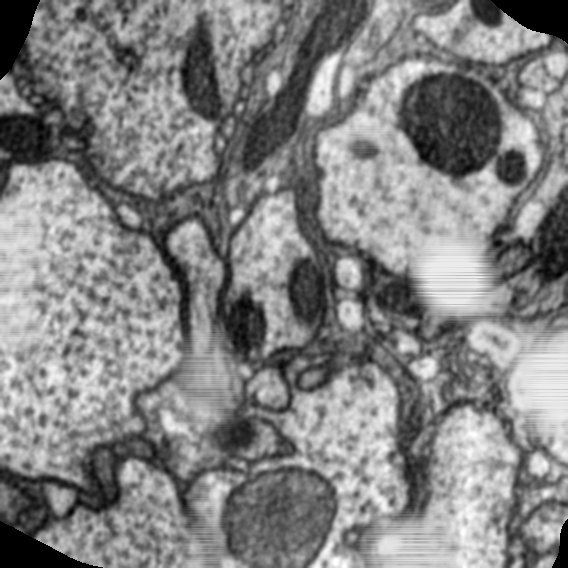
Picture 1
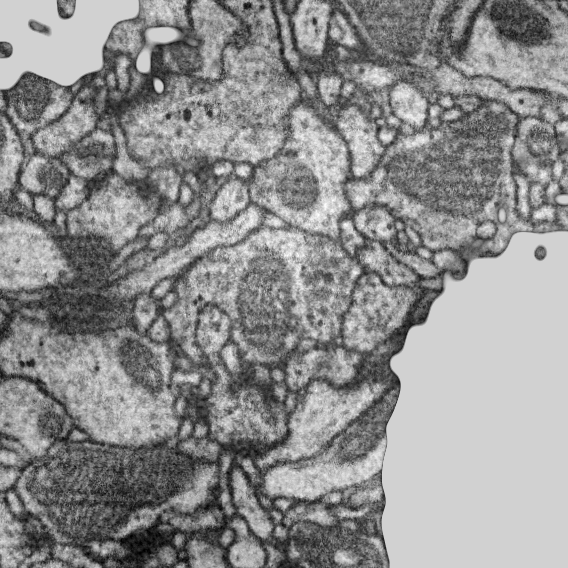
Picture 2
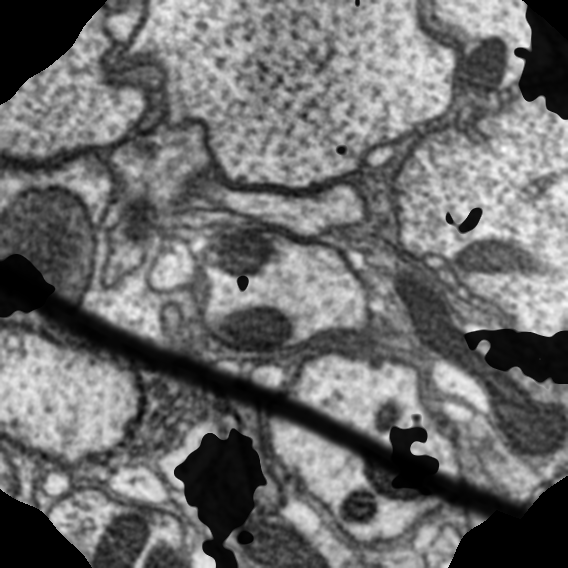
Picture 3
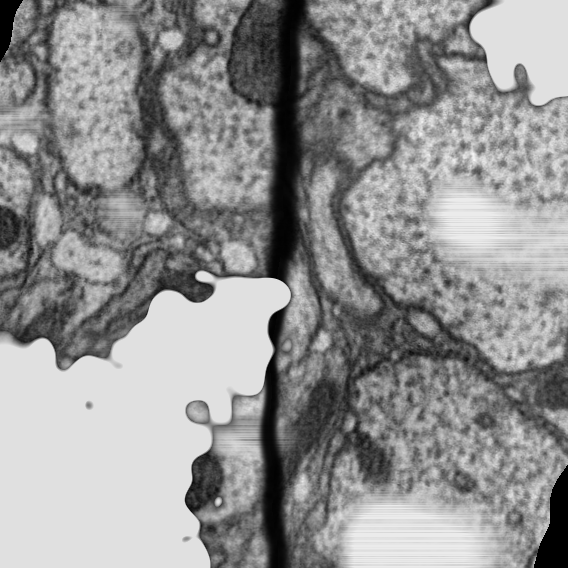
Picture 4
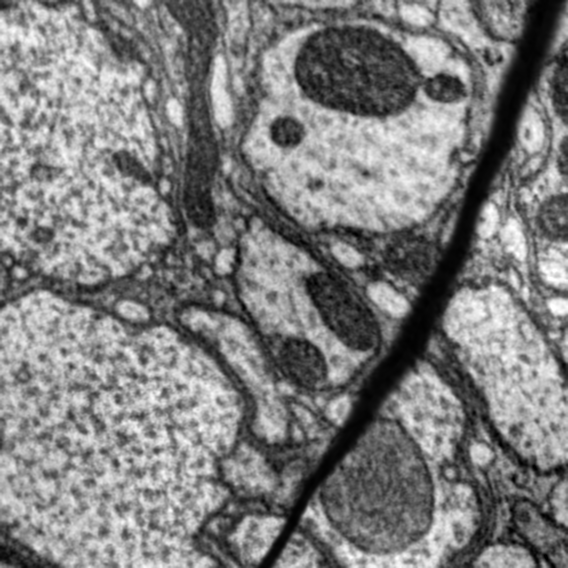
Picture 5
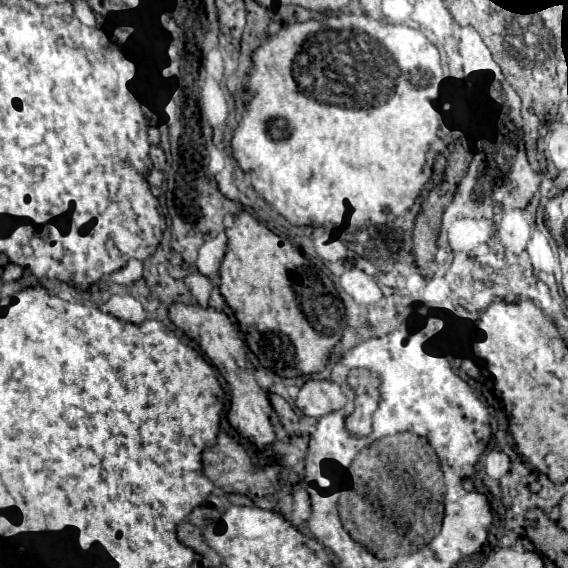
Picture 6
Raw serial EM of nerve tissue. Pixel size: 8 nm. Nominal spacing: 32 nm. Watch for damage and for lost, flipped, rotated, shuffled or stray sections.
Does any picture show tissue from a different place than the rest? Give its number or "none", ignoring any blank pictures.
2

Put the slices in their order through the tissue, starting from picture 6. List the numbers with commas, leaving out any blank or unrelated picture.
6, 5, 4, 3, 1

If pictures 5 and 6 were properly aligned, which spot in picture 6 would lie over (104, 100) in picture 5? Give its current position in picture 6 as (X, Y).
(98, 97)

